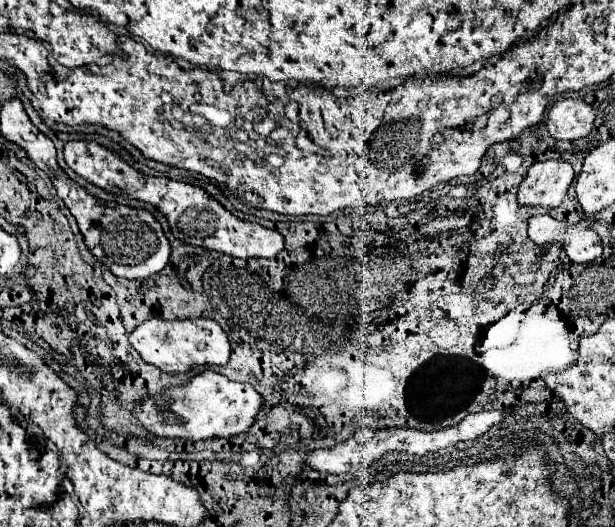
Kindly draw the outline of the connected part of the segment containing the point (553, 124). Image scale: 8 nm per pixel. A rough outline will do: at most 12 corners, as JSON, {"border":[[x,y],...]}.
{"border":[[557,99],[549,111],[555,139],[581,139],[595,113],[583,99]]}

